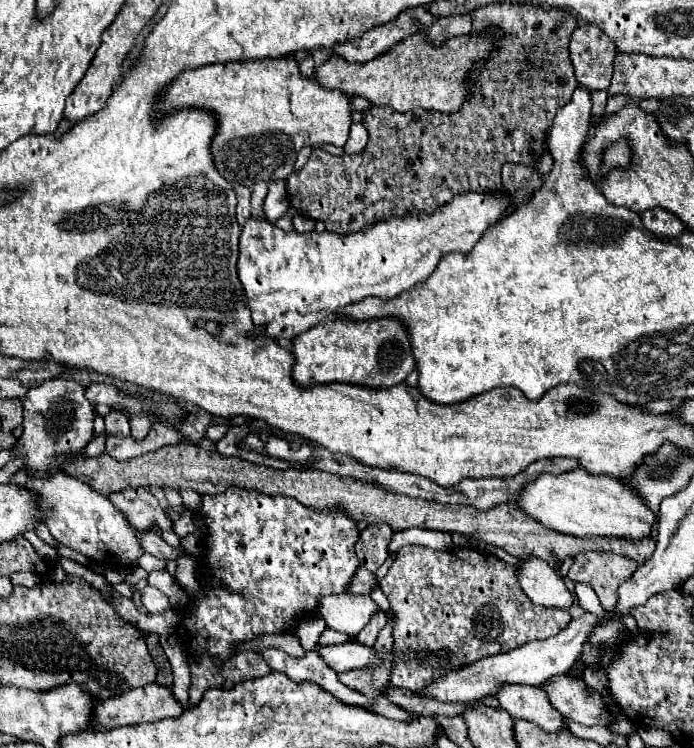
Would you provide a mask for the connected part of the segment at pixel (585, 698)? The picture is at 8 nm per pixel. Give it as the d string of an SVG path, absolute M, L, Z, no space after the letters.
M558 675L558 679L548 679L546 685L542 685L542 689L548 693L550 703L554 703L554 707L566 719L572 719L580 725L602 725L602 727L606 727L614 721L602 701L602 693L596 691L594 687L586 685L584 679L572 679L570 675Z

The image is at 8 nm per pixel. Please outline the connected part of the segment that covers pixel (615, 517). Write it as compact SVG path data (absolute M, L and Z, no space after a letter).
M580 467L560 475L540 475L522 489L518 507L542 525L572 537L622 537L636 543L648 537L656 523L656 513L628 483L610 475L590 475Z

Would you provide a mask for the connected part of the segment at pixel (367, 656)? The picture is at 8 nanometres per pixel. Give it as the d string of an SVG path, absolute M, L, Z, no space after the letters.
M346 641L346 643L336 643L336 645L316 643L314 649L336 673L360 669L366 665L378 665L384 661L380 653L374 653L372 647L364 647L358 641Z

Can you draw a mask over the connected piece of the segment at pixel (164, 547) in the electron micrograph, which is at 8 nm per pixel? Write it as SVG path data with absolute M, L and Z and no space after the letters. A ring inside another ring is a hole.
M144 531L144 533L140 533L140 535L138 535L138 541L140 541L140 545L142 545L142 549L144 549L146 553L152 553L152 555L158 557L158 559L172 559L172 561L176 561L178 557L188 555L182 545L176 549L176 547L168 545L168 543L162 539L160 533L154 533L154 531Z

